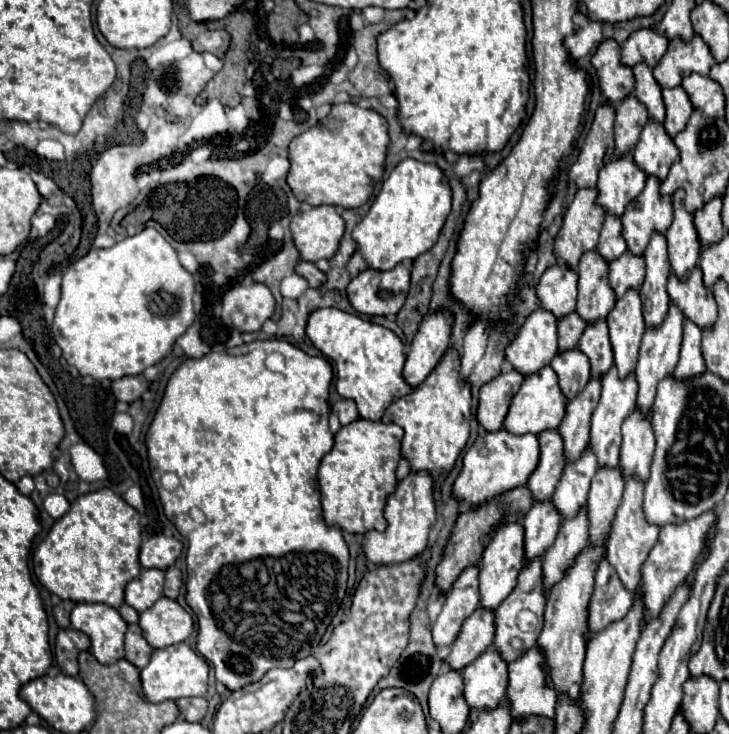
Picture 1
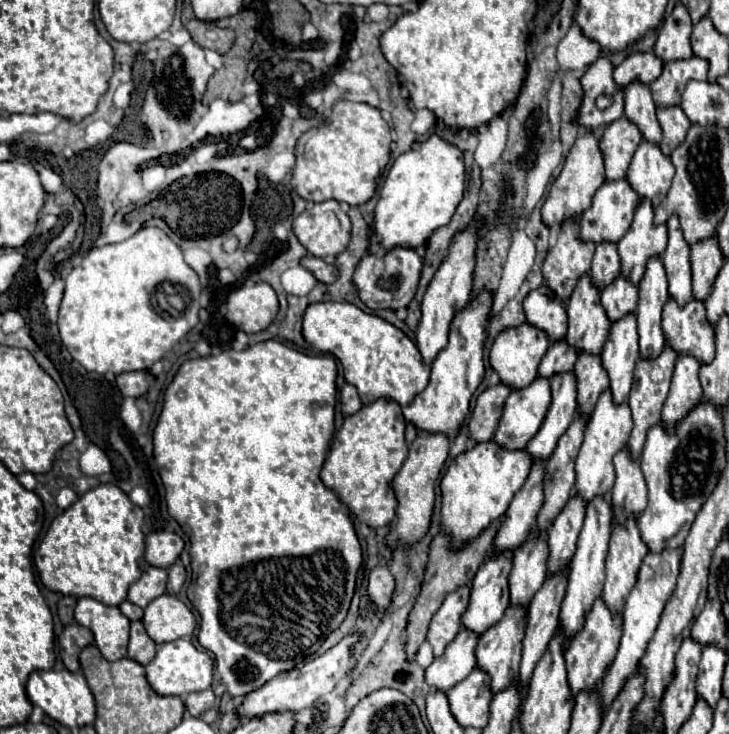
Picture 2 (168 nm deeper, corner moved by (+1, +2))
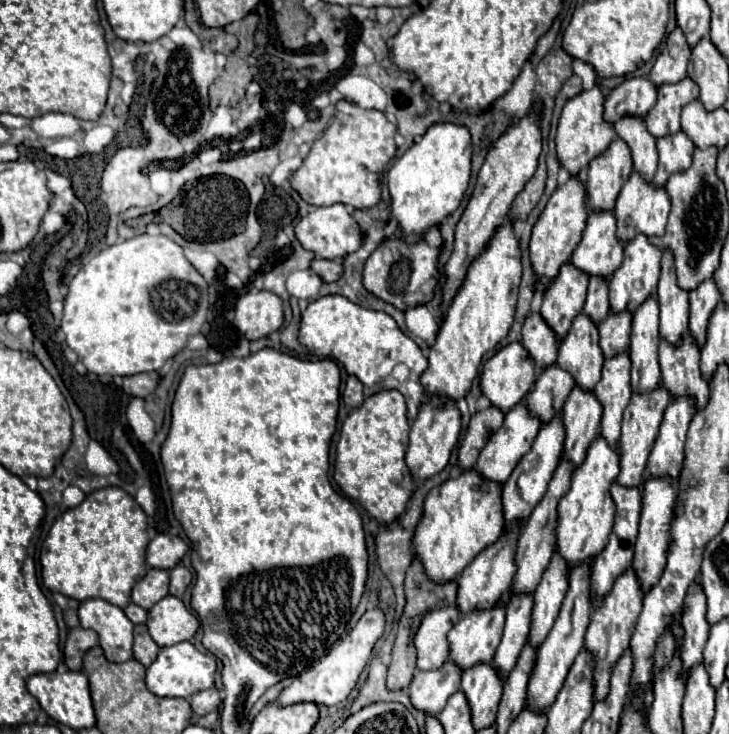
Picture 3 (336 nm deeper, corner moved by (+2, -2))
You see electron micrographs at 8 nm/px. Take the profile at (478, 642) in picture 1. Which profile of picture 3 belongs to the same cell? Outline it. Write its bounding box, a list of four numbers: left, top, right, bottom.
[408,662,462,716]

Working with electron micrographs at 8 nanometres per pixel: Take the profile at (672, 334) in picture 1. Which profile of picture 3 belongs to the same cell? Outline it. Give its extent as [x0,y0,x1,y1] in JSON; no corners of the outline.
[616,386,670,488]

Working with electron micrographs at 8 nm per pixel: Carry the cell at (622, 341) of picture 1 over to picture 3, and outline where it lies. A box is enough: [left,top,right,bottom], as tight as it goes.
[594,354,630,446]

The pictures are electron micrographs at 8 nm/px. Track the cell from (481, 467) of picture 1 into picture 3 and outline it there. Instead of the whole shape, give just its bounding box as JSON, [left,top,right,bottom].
[412,470,504,582]

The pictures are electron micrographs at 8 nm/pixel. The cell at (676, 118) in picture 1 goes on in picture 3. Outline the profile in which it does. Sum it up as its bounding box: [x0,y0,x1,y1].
[654,132,694,188]

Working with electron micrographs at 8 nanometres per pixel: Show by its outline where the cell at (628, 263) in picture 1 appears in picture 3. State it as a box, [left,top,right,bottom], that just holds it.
[598,312,632,358]

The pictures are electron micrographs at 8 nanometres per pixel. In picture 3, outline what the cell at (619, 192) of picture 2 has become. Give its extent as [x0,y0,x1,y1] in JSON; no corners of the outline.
[570,212,622,280]

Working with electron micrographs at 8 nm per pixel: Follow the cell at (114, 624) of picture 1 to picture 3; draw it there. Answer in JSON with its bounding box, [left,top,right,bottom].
[78,598,134,662]

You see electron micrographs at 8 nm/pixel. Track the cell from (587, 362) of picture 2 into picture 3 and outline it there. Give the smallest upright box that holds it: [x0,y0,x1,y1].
[562,388,602,468]

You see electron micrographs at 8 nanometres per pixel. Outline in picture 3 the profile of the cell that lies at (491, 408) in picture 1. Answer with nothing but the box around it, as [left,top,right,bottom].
[458,406,504,470]

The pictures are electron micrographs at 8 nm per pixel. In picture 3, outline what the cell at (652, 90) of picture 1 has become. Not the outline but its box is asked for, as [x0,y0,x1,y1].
[614,116,658,182]

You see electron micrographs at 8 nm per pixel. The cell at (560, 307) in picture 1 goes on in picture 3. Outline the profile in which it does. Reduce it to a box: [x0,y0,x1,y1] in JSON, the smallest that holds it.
[522,314,558,370]

